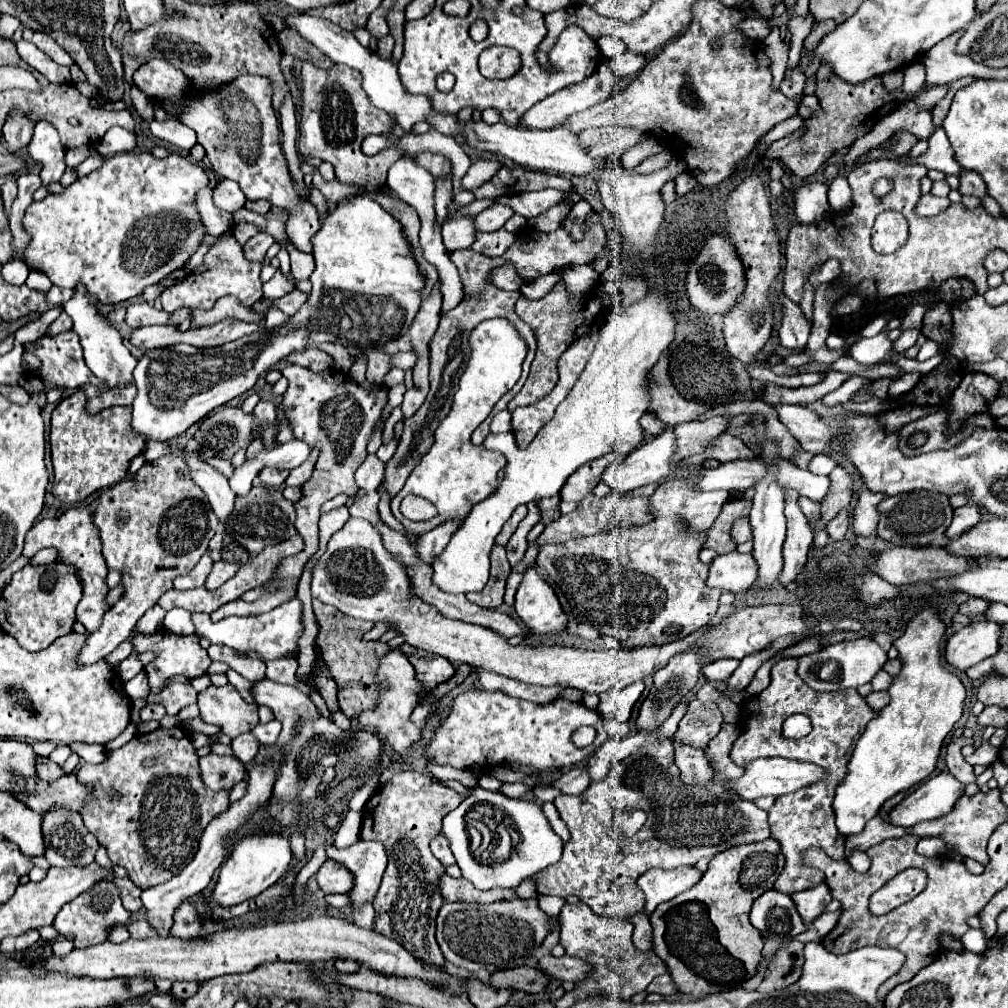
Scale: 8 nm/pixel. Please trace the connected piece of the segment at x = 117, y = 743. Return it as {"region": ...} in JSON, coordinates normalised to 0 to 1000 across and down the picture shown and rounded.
{"region":[[[129,716],[127,721],[115,733],[107,736],[103,739],[103,741],[106,744],[110,745],[124,739],[131,733],[131,731],[133,731],[134,722],[136,722],[136,720],[134,720],[132,716]]]}

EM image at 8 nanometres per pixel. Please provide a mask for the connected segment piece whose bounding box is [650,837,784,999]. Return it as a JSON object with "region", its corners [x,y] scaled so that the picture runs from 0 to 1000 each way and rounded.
{"region":[[[766,830],[754,836],[742,836],[740,840],[726,840],[724,844],[716,844],[716,848],[708,848],[708,852],[704,852],[702,864],[687,882],[651,900],[649,908],[645,908],[645,916],[649,920],[649,945],[661,955],[675,985],[692,991],[704,985],[734,979],[738,973],[750,967],[750,959],[756,953],[758,932],[744,916],[742,908],[748,892],[752,892],[756,884],[768,880],[768,874],[776,862],[778,848],[774,844],[774,836],[770,836]]]}

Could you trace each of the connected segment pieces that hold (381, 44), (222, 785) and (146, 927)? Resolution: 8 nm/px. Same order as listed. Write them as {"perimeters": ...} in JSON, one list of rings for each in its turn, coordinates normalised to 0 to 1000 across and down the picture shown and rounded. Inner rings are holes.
{"perimeters":[[[[383,35],[375,41],[375,49],[373,53],[379,57],[379,59],[389,59],[389,51],[391,51],[391,37],[389,35]]],[[[208,747],[198,753],[198,769],[202,781],[210,785],[228,785],[234,777],[242,775],[244,761],[234,751]]],[[[137,913],[130,916],[127,919],[127,923],[129,923],[129,930],[136,933],[156,929],[156,926],[146,913]]]]}

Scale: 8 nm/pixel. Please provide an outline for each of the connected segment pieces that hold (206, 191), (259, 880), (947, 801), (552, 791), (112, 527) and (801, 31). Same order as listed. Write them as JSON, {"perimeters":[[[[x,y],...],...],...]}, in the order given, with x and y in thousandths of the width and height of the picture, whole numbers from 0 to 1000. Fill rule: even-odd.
{"perimeters":[[[[208,186],[201,187],[195,191],[194,207],[196,207],[196,213],[200,215],[198,219],[202,221],[204,231],[208,231],[210,235],[216,235],[220,229],[224,229],[224,225],[230,225],[232,221],[230,213],[226,213],[224,209],[212,203]]],[[[280,826],[252,828],[252,830],[242,830],[234,834],[228,850],[218,860],[218,868],[216,868],[212,884],[206,890],[206,898],[208,900],[230,900],[230,898],[236,898],[244,892],[258,888],[282,868],[282,864],[288,860],[288,854],[290,854],[288,834]]],[[[942,767],[923,771],[911,783],[907,783],[895,797],[891,797],[879,811],[883,818],[905,820],[913,814],[931,813],[946,801],[948,793],[954,791],[956,779]]],[[[531,781],[529,784],[532,794],[536,797],[542,797],[542,795],[550,795],[554,789],[558,789],[556,783],[552,781]]],[[[163,451],[145,459],[131,475],[101,485],[93,499],[105,561],[119,566],[123,586],[117,598],[103,608],[99,624],[87,630],[79,650],[79,658],[85,660],[103,654],[129,630],[137,614],[171,584],[171,576],[196,559],[216,525],[216,515],[208,507],[202,487],[190,477],[188,463],[179,451]]],[[[802,14],[800,16],[791,16],[783,20],[781,26],[786,34],[785,47],[783,50],[783,60],[780,69],[786,68],[791,65],[794,53],[797,49],[798,40],[805,31],[808,18]]]]}

